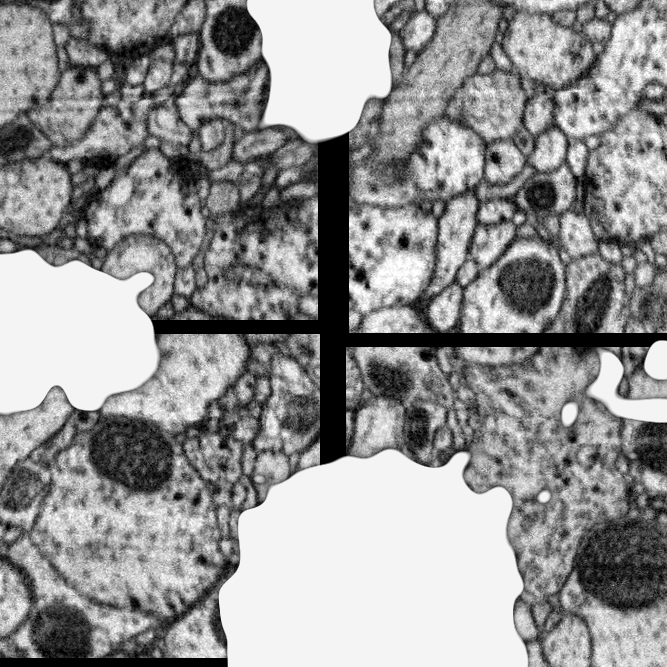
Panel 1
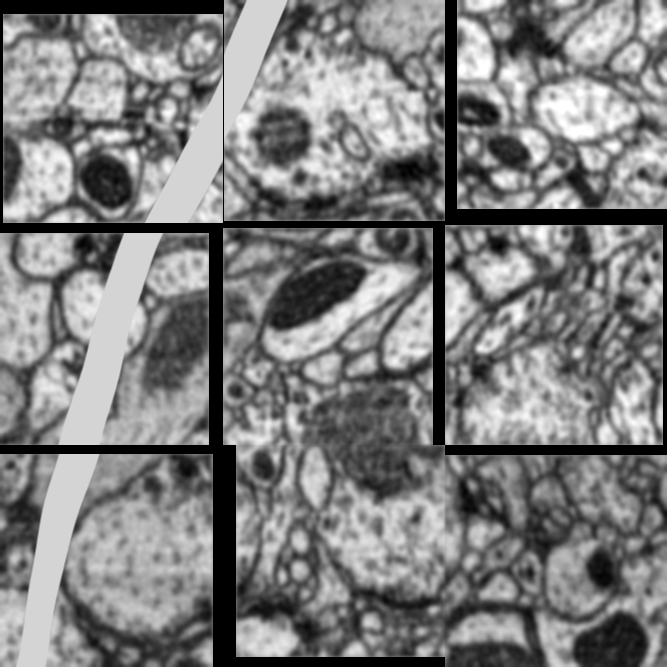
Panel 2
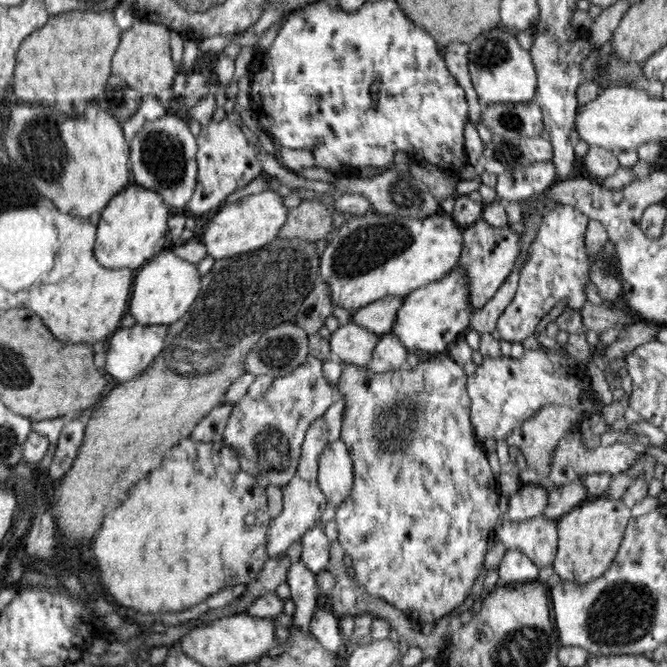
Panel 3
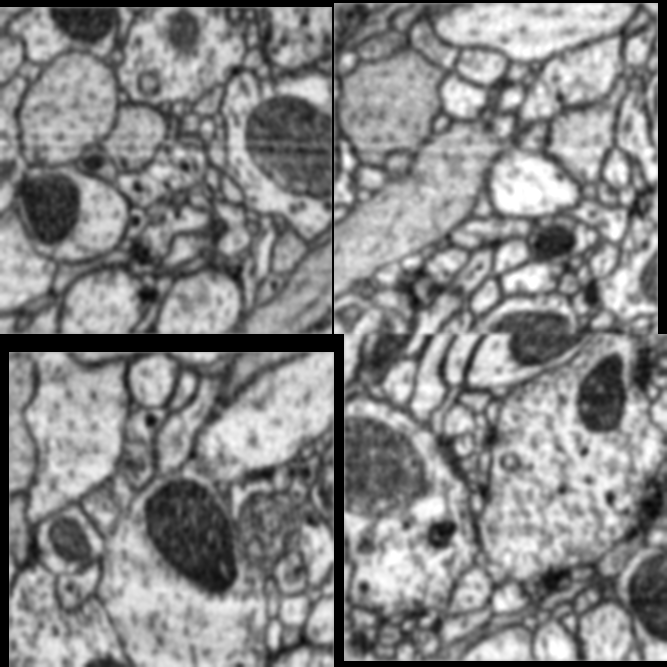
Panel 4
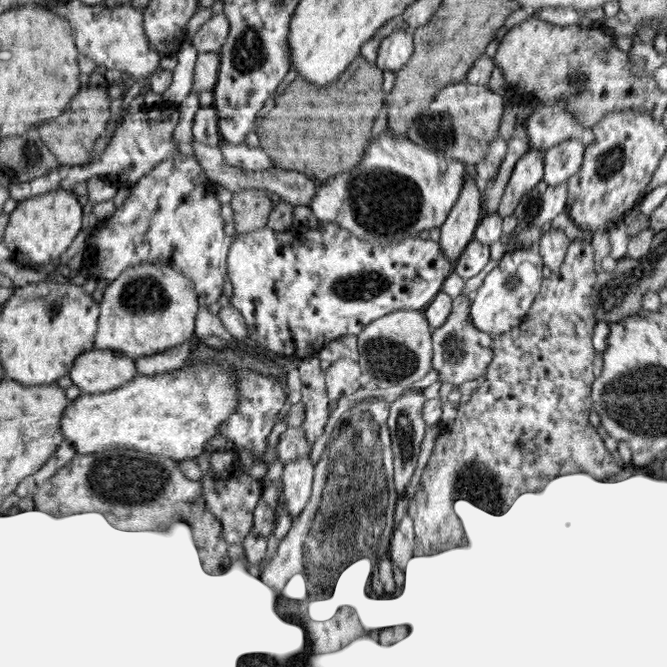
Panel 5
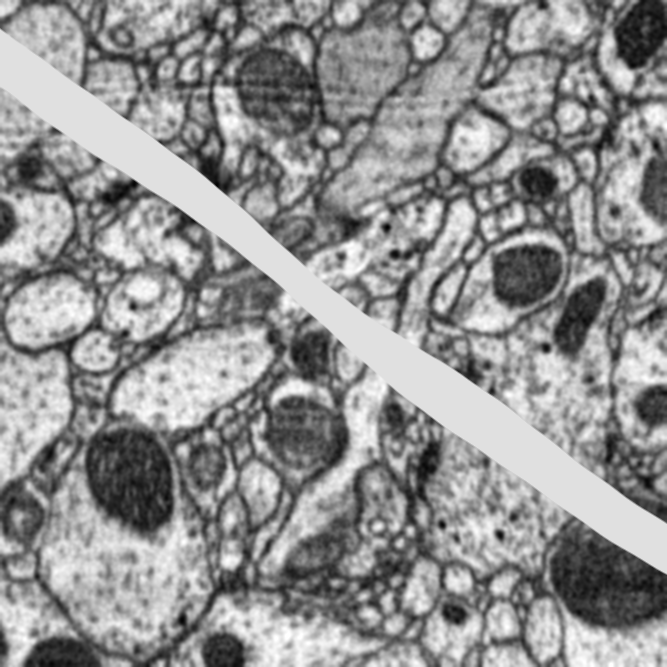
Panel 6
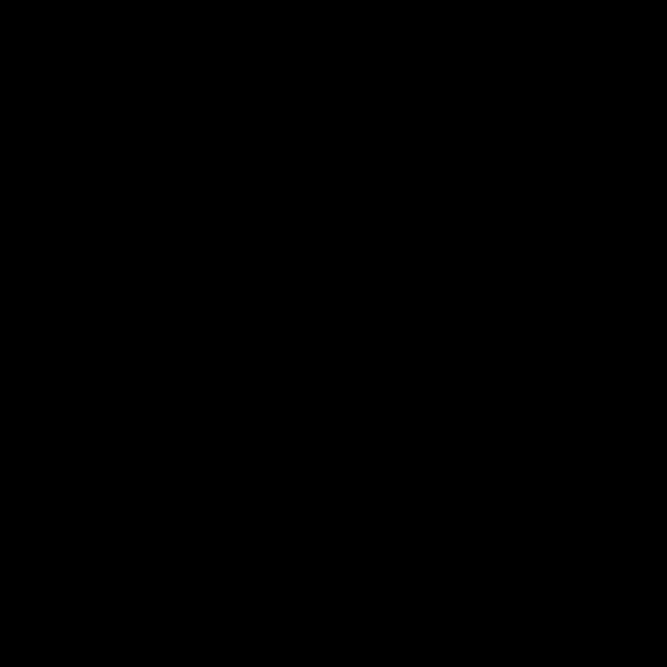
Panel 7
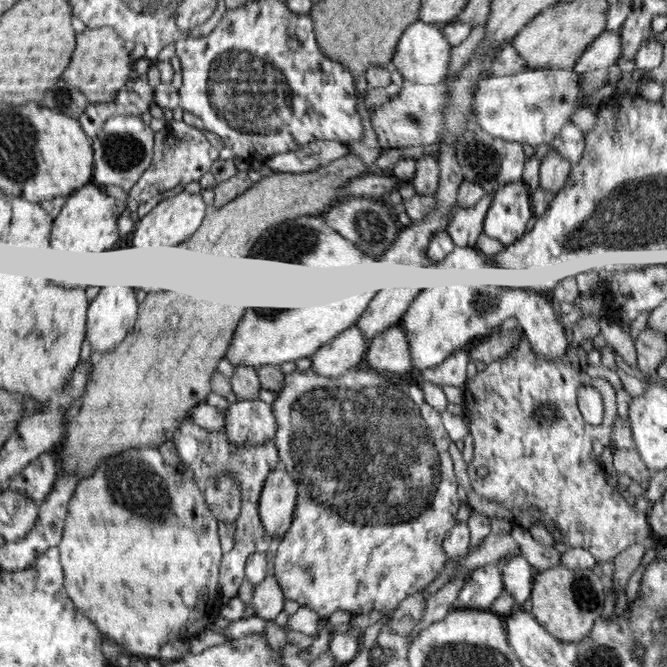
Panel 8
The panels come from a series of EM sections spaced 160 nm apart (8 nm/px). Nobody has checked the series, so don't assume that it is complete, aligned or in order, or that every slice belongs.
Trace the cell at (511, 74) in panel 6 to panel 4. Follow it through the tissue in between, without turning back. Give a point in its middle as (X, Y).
(580, 138)

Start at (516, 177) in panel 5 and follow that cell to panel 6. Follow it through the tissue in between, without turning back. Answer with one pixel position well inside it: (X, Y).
(571, 116)

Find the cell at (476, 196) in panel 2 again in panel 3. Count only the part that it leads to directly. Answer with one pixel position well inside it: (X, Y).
(654, 271)

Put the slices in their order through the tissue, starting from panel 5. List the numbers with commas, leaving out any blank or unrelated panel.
5, 1, 6, 4, 8, 2, 3

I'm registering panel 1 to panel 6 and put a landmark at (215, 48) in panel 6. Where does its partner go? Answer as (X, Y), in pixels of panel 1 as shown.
(183, 62)

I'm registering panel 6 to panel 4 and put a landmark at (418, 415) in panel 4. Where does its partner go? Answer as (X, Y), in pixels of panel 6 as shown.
(364, 390)

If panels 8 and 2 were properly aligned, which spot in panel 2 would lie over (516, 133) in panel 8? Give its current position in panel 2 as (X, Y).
(550, 135)

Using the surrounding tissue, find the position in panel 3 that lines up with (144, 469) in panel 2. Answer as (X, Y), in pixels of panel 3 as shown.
(170, 439)

